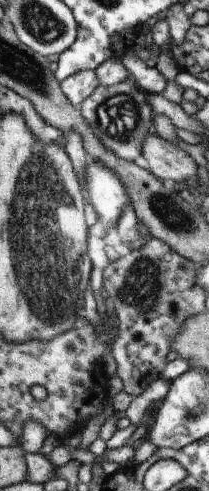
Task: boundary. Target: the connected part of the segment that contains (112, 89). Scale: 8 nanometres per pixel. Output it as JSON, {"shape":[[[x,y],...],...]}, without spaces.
{"shape":[[[128,81],[112,86],[98,85],[78,106],[82,119],[88,123],[90,131],[102,143],[102,149],[112,151],[118,159],[128,163],[141,163],[142,139],[153,132],[153,112],[148,103],[148,95],[130,85]]]}

